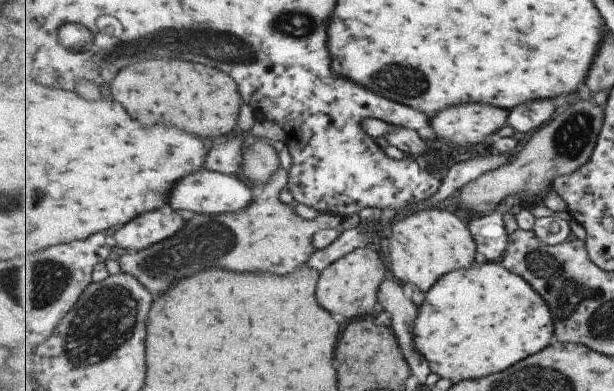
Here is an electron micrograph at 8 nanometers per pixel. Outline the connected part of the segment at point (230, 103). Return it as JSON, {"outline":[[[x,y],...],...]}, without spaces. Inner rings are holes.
{"outline":[[[153,58],[123,68],[111,82],[111,92],[145,124],[171,122],[171,126],[195,130],[195,134],[203,138],[219,138],[225,134],[231,136],[235,132],[233,126],[237,126],[239,110],[244,103],[237,83],[229,74],[211,66],[177,58]]]}

